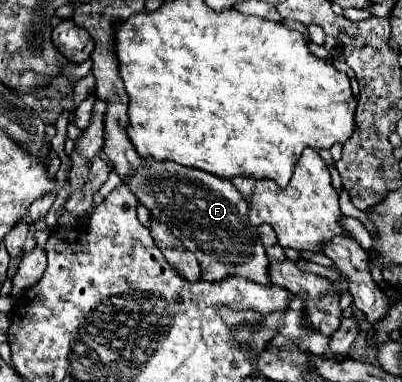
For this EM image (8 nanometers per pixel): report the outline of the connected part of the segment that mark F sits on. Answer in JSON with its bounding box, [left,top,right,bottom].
[124,157,272,285]

